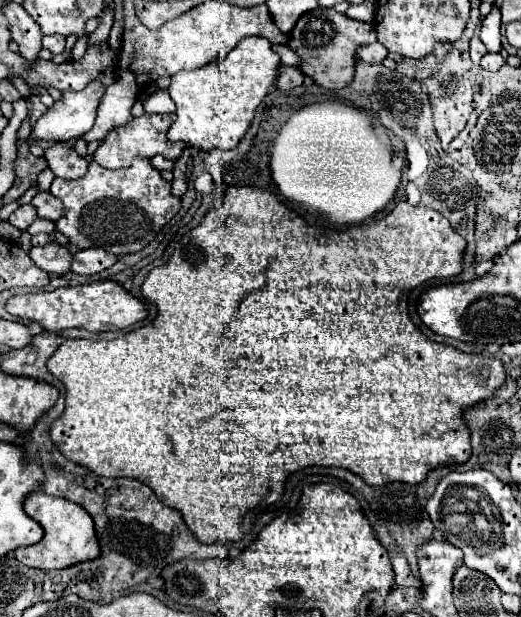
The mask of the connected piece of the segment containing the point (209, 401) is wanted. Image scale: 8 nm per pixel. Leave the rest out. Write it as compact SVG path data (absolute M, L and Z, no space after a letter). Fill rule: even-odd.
M227 187L225 193L223 193L223 199L216 199L211 205L211 209L207 211L207 215L201 219L201 223L187 231L183 235L183 239L177 243L171 259L167 261L167 265L163 267L155 267L149 271L149 275L145 277L143 285L141 285L141 293L143 297L153 303L157 307L157 317L147 323L145 327L137 329L137 331L131 331L131 333L125 333L117 339L65 339L57 351L53 353L53 357L49 357L47 361L47 371L51 375L55 375L63 385L65 385L65 411L53 421L51 425L51 441L53 445L57 445L57 449L73 463L79 463L87 469L91 469L93 473L101 475L101 477L131 477L131 479L137 479L145 485L149 485L157 499L163 503L163 505L169 505L173 509L177 509L185 521L185 525L191 529L191 533L201 541L201 543L219 543L219 541L237 541L241 539L253 525L253 519L269 505L273 505L281 495L283 495L283 485L285 485L285 479L287 475L303 469L303 467L311 467L311 465L323 465L323 467L343 467L355 475L359 475L365 483L369 485L383 485L383 483L389 483L389 481L403 481L403 483L421 483L427 473L439 465L451 465L451 463L463 463L469 459L469 453L471 453L471 443L469 443L469 429L467 425L461 421L461 413L465 407L469 405L475 405L477 401L483 401L483 399L489 399L493 397L493 391L505 381L505 371L503 371L503 365L499 359L489 359L489 357L481 357L481 355L467 355L467 353L461 353L453 347L447 347L447 345L439 345L435 341L431 341L411 319L409 319L409 313L407 313L407 295L413 287L421 285L423 281L427 279L449 279L449 277L455 277L461 273L463 269L463 249L465 249L465 241L453 231L453 227L449 225L449 221L445 217L441 217L437 211L429 209L429 207L413 207L409 203L397 203L395 209L385 215L383 219L379 221L373 221L369 225L353 225L353 227L347 227L343 231L339 229L329 229L329 227L317 227L317 225L309 225L303 217L299 217L293 209L289 209L287 205L283 205L279 201L277 195L269 193L269 191L263 191L263 189L257 189L257 187Z

